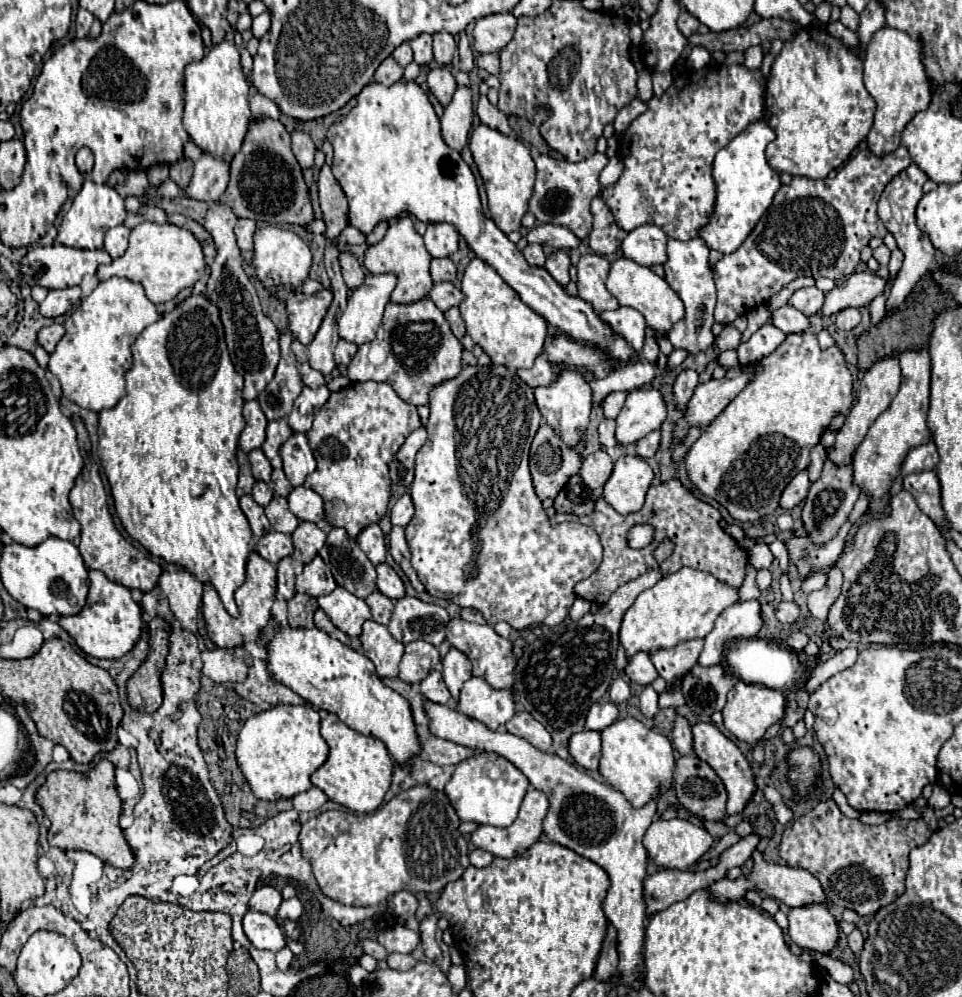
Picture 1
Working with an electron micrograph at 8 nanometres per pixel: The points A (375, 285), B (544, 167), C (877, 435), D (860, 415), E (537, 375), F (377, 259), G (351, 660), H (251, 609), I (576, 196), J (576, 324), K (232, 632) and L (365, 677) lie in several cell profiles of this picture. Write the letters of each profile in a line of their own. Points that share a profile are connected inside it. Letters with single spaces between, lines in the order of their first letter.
A
B I
C
D
E
F
G L
H K
J

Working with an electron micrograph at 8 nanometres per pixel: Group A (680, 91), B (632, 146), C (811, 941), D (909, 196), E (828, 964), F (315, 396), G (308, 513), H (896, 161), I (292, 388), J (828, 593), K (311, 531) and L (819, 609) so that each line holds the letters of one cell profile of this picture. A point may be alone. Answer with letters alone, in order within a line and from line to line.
A B
C
D
E
F
G
H
I
J L
K

